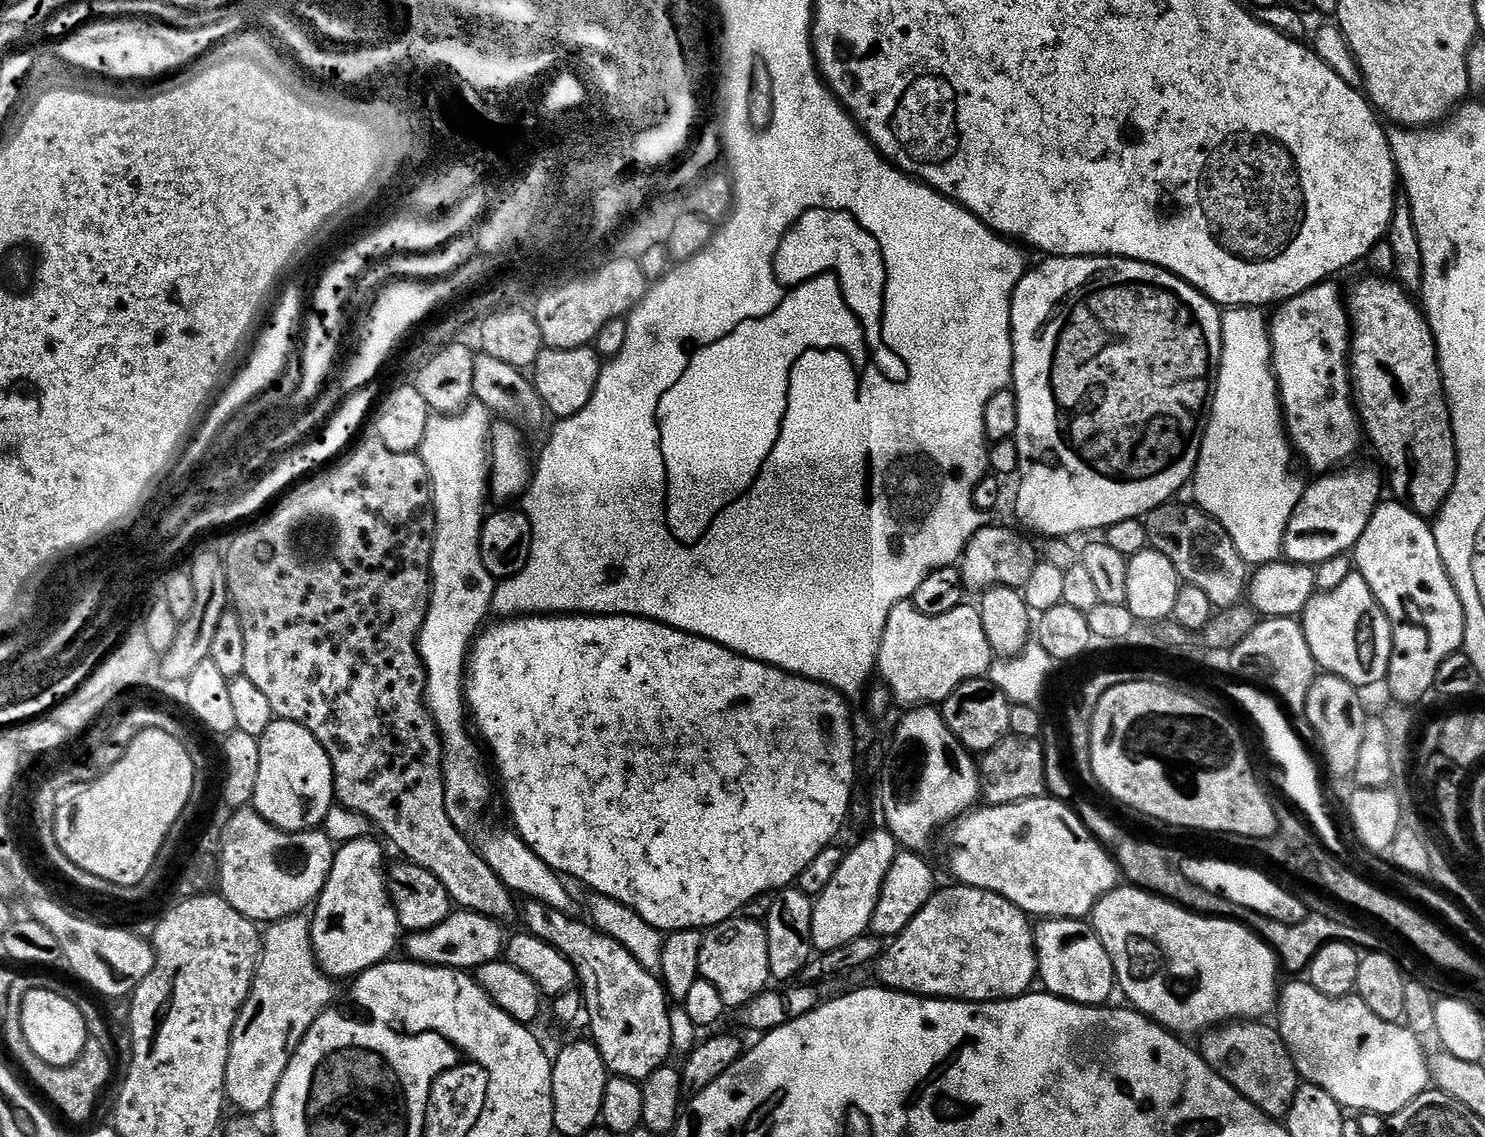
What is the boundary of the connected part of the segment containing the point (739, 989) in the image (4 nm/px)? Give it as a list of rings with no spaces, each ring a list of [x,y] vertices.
[[[742,914],[730,917],[726,922],[707,929],[698,954],[700,979],[710,982],[718,990],[725,1009],[739,1010],[769,987],[770,950],[768,929],[759,920],[748,920]]]

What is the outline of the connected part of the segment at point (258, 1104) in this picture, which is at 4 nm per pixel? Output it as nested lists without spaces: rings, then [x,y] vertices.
[[[304,914],[287,916],[284,920],[269,923],[262,932],[262,951],[260,961],[254,974],[254,982],[246,1002],[240,1007],[236,1025],[232,1031],[230,1054],[226,1066],[226,1086],[224,1094],[229,1105],[237,1108],[237,1113],[264,1112],[272,1107],[272,1099],[278,1090],[278,1082],[282,1082],[282,1074],[286,1074],[286,1066],[296,1052],[302,1038],[314,1026],[314,1022],[323,1012],[333,1007],[331,976],[320,969],[312,945],[312,926],[309,917]]]

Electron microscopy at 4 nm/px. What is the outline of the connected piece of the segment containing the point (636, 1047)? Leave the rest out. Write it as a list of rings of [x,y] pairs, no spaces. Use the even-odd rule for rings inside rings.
[[[525,899],[522,904],[522,916],[524,912],[523,927],[531,936],[542,938],[542,942],[546,942],[550,946],[554,946],[558,951],[565,956],[567,960],[576,967],[576,974],[578,977],[579,987],[582,989],[583,1007],[586,1009],[586,1020],[588,1016],[588,1024],[592,1027],[590,1039],[595,1044],[596,1049],[602,1054],[602,1062],[608,1068],[612,1076],[621,1076],[622,1078],[630,1078],[637,1082],[643,1082],[656,1069],[667,1065],[670,1058],[668,1055],[673,1055],[674,1049],[672,1046],[672,1027],[670,1026],[670,1018],[668,1017],[670,1011],[670,1000],[666,995],[666,989],[659,979],[653,973],[647,972],[646,969],[638,962],[638,958],[634,958],[634,954],[630,954],[630,950],[626,950],[626,946],[622,946],[622,942],[614,942],[614,938],[610,938],[606,934],[602,934],[591,923],[585,922],[583,919],[573,918],[562,914],[558,910],[554,910],[554,906],[546,906],[546,902],[538,902],[537,900]]]

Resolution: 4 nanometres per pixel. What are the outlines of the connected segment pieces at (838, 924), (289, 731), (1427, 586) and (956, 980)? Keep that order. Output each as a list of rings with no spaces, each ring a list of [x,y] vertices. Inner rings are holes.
[[[886,828],[868,833],[852,850],[845,853],[826,890],[813,903],[811,940],[817,953],[836,950],[854,938],[865,935],[871,927],[874,908],[881,896],[882,882],[900,851],[892,832]]]
[[[273,719],[266,734],[259,736],[258,786],[254,811],[268,824],[283,832],[319,829],[334,807],[332,763],[318,738],[298,722]]]
[[[1391,503],[1379,504],[1370,522],[1366,522],[1366,530],[1362,530],[1362,538],[1358,538],[1354,549],[1354,568],[1366,578],[1366,586],[1370,586],[1392,627],[1392,653],[1386,677],[1386,685],[1392,691],[1391,699],[1412,706],[1415,700],[1435,689],[1438,666],[1446,662],[1450,654],[1463,649],[1464,611],[1458,590],[1454,590],[1454,582],[1450,582],[1450,574],[1446,574],[1446,566],[1442,566],[1442,554],[1438,554],[1432,524],[1425,517],[1411,512],[1405,504]]]
[[[967,886],[951,887],[941,887],[933,892],[930,902],[926,902],[914,922],[910,922],[910,926],[906,926],[906,930],[902,930],[889,943],[892,944],[889,948],[887,945],[883,949],[882,955],[874,964],[876,976],[880,979],[877,981],[893,992],[907,992],[910,996],[942,1000],[995,1002],[1025,995],[1038,976],[1036,933],[1028,913],[990,890]]]

